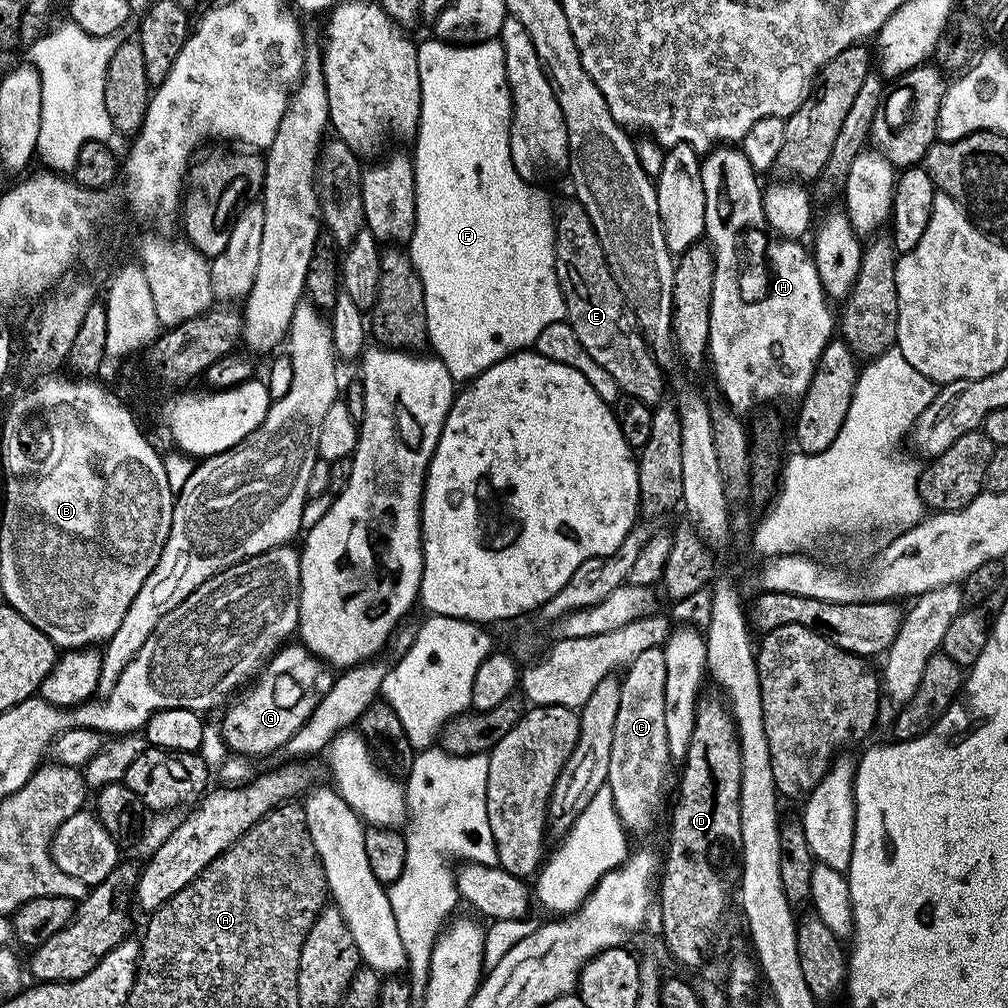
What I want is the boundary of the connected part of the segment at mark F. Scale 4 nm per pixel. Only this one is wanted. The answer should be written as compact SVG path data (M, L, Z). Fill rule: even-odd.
M431 38L432 40L419 41L416 49L416 57L418 58L418 74L420 75L420 98L422 106L420 107L420 124L416 127L416 135L414 137L414 145L416 144L416 152L414 151L414 163L416 165L416 225L412 231L411 240L407 241L406 248L410 253L410 259L416 272L420 275L420 281L424 287L424 327L428 329L427 343L432 344L435 355L446 366L446 370L450 374L450 378L454 382L471 382L485 372L490 366L494 366L498 361L506 359L507 356L517 352L531 349L536 343L538 334L542 334L542 330L546 326L557 323L557 312L563 309L564 298L560 290L560 283L556 280L556 234L554 231L554 204L548 201L548 196L544 192L539 192L540 188L535 183L528 183L519 176L518 170L515 169L514 162L511 161L511 155L508 152L508 131L511 128L512 102L511 94L508 92L506 66L504 65L504 50L499 39L482 40L474 44L445 42L439 38Z

